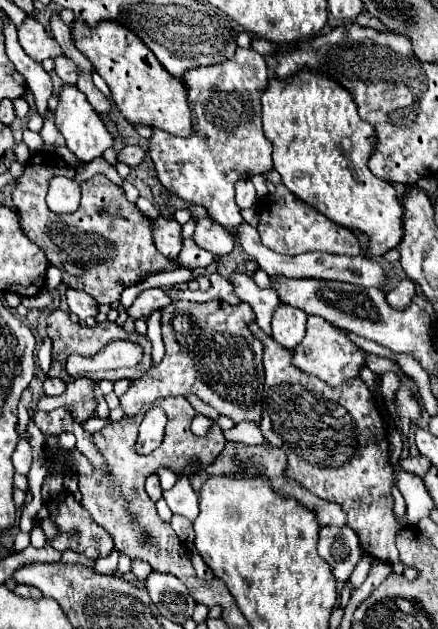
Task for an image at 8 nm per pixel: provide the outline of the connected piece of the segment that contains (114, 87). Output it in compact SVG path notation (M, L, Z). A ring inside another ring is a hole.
M74 22L72 36L76 48L96 66L96 72L110 88L110 98L134 128L162 128L174 136L192 134L186 86L156 62L154 54L144 46L144 42L140 42L140 38L130 30L124 30L124 26L116 26L116 22L102 22L96 28L84 26L84 22Z

